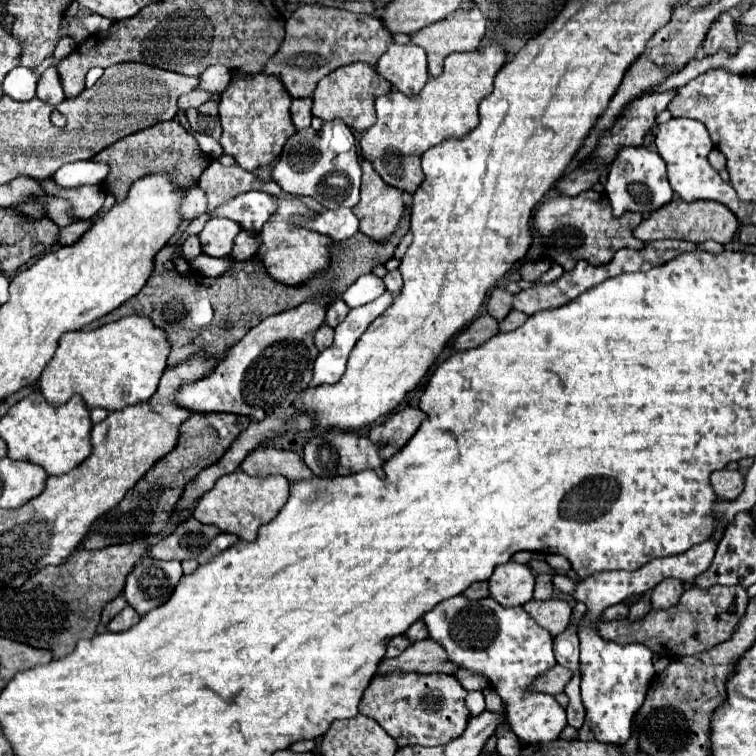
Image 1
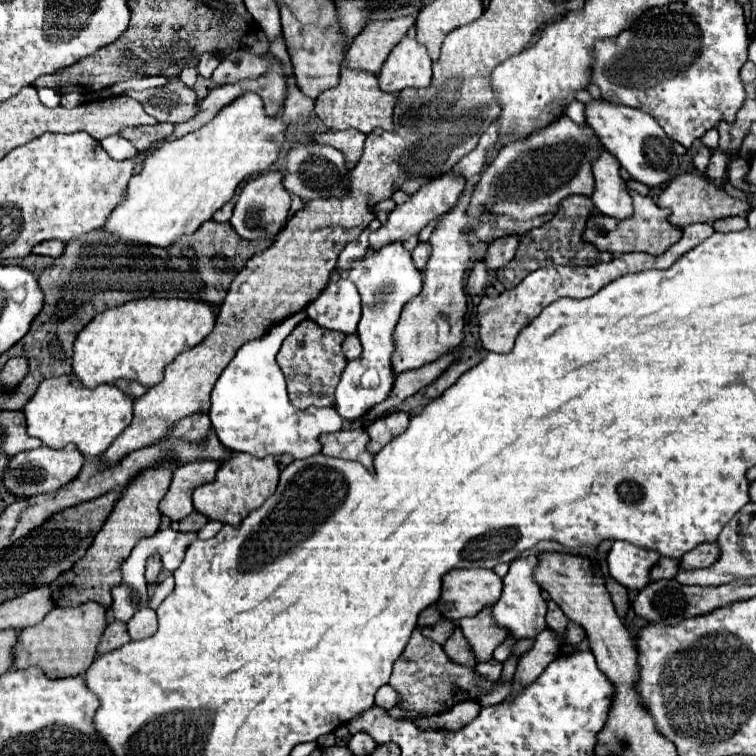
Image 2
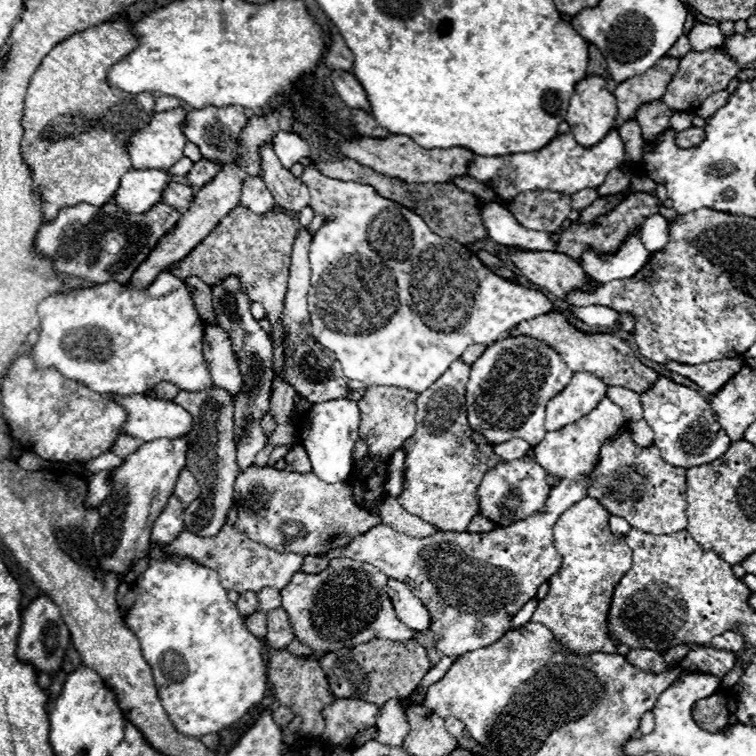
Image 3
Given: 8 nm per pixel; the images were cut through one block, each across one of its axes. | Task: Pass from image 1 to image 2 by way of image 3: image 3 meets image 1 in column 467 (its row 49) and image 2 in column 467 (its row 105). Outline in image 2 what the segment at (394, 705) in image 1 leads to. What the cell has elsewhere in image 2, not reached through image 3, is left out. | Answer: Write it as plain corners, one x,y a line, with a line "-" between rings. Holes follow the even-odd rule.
416,630
412,634
406,650
402,652
402,656
396,660
394,672
392,672
388,684
400,696
400,702
396,704
398,708
418,712
420,716
434,716
434,714
448,712
450,708
454,708
462,700
478,700
486,692
490,692
494,686
512,680
514,670
516,670
516,662
518,660
514,656
510,656
506,660
506,666
504,666
506,672
502,672
502,676
498,680
488,680
488,678
480,676
476,672
476,668
464,666
464,664
458,664
458,662
450,660
440,644
424,638
420,634
420,630

